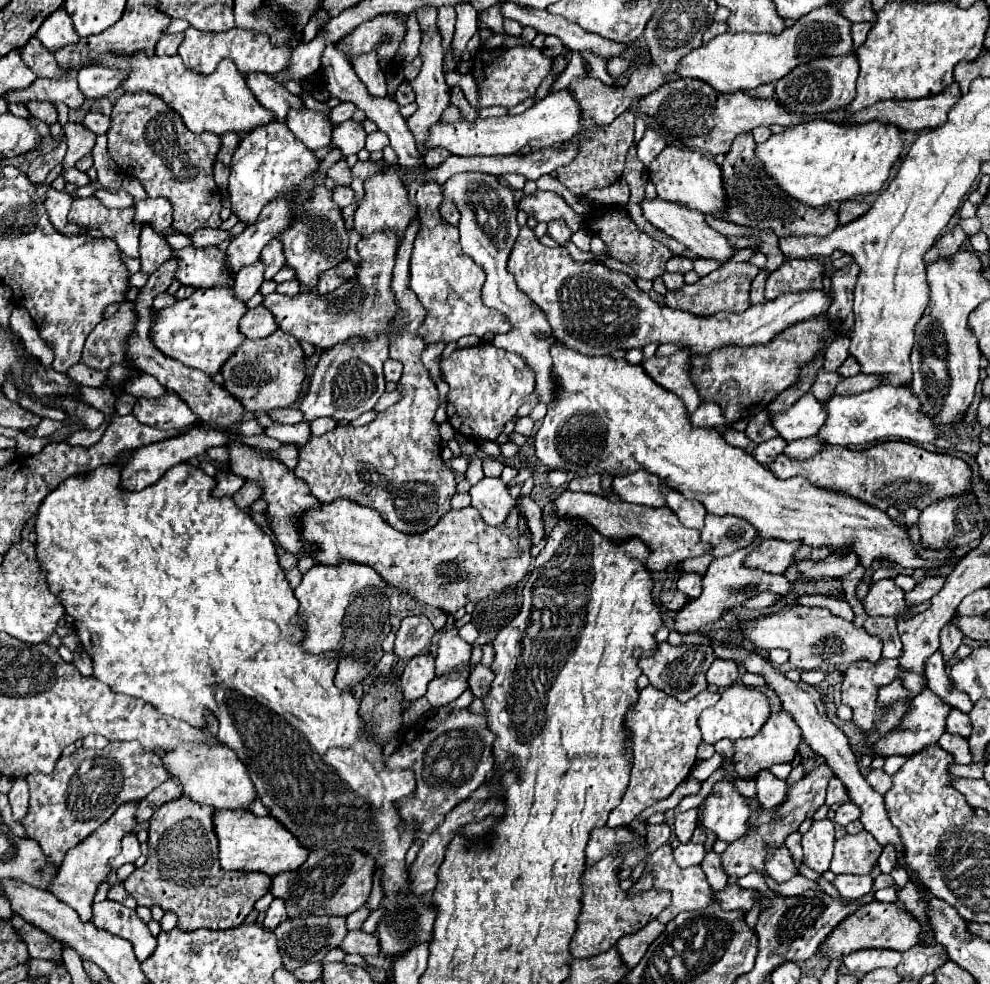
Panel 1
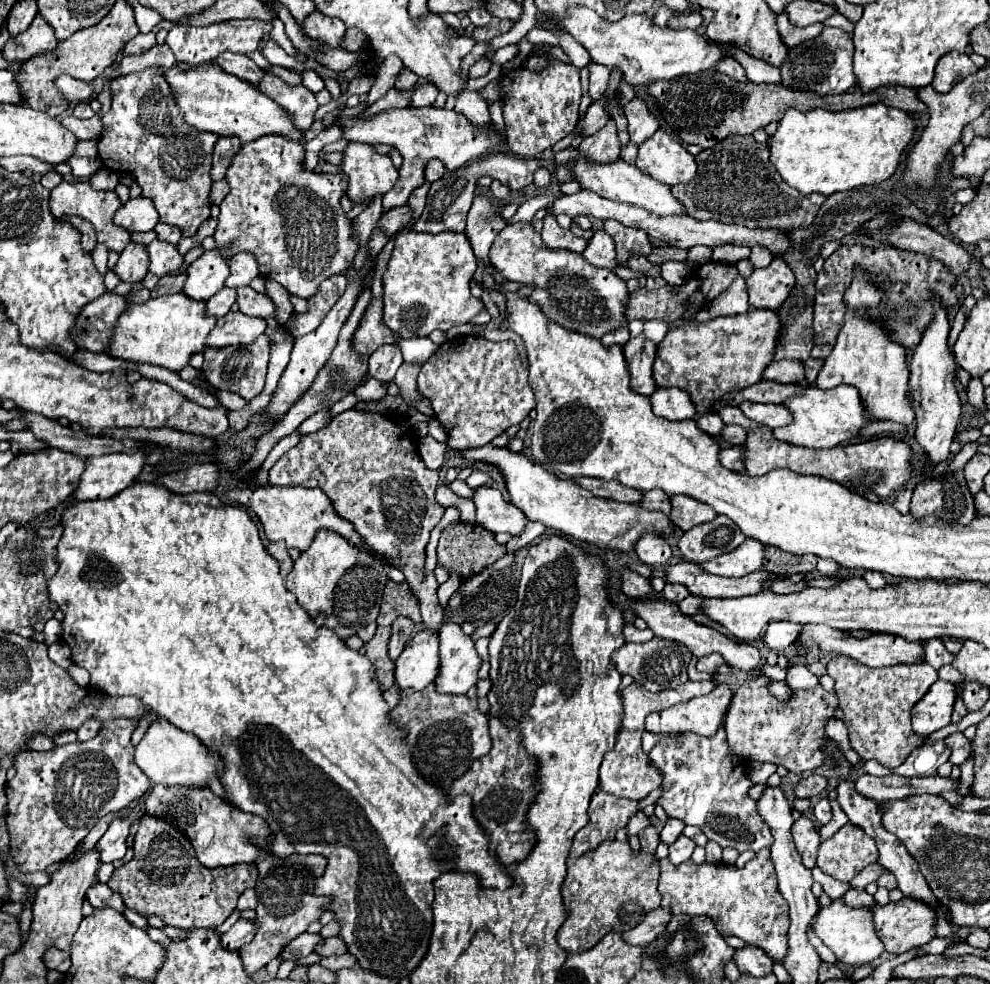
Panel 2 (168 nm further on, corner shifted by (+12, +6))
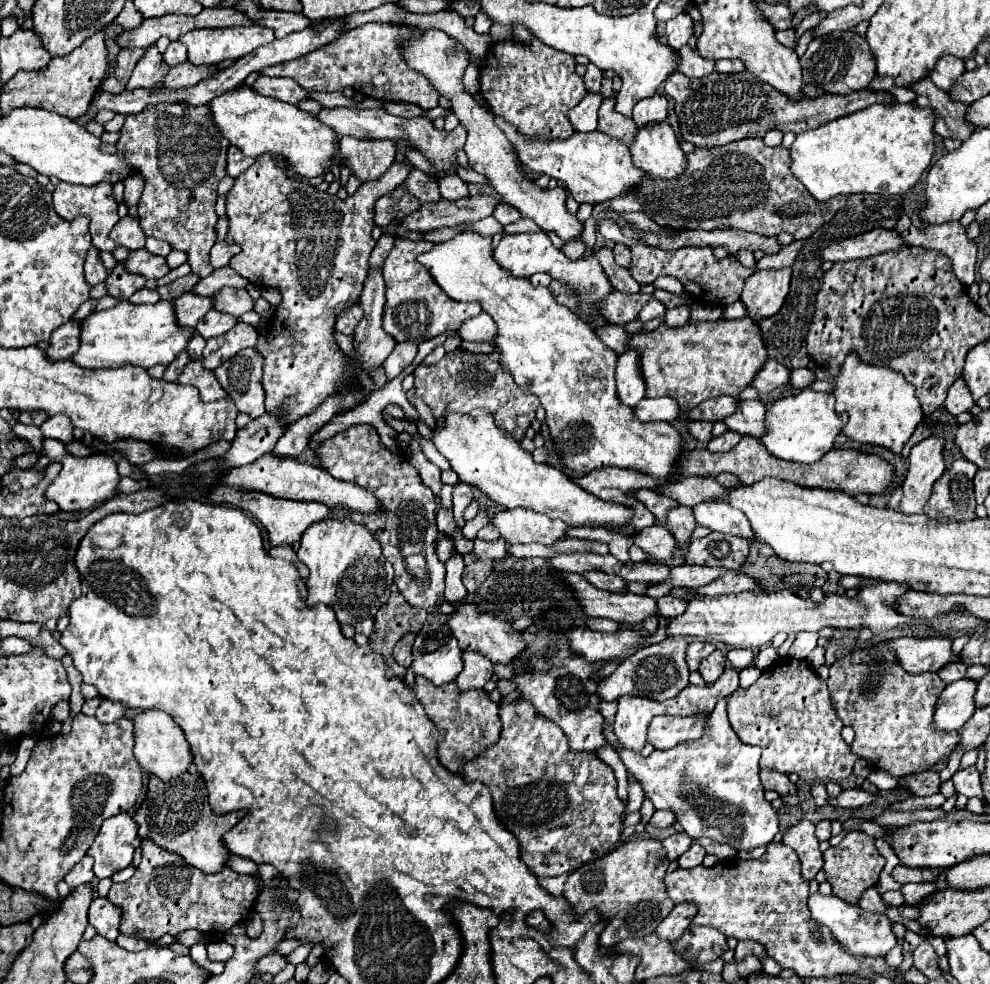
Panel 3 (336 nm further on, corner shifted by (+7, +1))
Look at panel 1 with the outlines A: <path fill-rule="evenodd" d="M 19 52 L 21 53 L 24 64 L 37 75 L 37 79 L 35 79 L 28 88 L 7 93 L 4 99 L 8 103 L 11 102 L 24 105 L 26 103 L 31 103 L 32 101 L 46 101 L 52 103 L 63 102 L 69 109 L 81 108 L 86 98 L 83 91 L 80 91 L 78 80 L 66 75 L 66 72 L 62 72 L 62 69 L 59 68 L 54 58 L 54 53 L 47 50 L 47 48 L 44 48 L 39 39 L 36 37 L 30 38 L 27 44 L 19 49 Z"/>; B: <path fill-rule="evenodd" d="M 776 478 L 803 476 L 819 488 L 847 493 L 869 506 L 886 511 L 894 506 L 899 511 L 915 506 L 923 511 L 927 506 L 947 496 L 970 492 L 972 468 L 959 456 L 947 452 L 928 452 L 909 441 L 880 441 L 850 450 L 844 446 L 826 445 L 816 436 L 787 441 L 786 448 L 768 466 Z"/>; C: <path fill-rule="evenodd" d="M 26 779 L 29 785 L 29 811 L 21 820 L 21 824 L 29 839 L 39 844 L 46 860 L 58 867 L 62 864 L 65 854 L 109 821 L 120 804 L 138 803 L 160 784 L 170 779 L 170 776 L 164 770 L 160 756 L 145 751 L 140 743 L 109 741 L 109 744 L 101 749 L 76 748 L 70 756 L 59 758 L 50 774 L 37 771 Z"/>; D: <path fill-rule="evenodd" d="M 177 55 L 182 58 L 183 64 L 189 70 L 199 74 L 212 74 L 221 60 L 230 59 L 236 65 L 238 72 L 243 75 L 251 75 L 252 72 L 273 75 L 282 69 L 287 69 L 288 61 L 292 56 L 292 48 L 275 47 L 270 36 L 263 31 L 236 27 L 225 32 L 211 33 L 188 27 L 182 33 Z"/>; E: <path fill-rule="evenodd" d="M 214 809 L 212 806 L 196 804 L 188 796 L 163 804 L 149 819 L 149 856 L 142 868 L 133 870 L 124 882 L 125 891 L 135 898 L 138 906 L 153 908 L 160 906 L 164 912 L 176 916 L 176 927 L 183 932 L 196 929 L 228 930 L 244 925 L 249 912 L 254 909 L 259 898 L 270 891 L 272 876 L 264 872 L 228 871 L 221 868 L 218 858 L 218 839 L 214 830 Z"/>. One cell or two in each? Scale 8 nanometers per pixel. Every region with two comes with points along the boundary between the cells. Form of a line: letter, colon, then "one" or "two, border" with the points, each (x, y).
A: two, border (66, 75), (62, 78), (37, 77)
B: two, border (826, 446), (804, 459), (792, 458), (782, 453)
C: one
D: one
E: one

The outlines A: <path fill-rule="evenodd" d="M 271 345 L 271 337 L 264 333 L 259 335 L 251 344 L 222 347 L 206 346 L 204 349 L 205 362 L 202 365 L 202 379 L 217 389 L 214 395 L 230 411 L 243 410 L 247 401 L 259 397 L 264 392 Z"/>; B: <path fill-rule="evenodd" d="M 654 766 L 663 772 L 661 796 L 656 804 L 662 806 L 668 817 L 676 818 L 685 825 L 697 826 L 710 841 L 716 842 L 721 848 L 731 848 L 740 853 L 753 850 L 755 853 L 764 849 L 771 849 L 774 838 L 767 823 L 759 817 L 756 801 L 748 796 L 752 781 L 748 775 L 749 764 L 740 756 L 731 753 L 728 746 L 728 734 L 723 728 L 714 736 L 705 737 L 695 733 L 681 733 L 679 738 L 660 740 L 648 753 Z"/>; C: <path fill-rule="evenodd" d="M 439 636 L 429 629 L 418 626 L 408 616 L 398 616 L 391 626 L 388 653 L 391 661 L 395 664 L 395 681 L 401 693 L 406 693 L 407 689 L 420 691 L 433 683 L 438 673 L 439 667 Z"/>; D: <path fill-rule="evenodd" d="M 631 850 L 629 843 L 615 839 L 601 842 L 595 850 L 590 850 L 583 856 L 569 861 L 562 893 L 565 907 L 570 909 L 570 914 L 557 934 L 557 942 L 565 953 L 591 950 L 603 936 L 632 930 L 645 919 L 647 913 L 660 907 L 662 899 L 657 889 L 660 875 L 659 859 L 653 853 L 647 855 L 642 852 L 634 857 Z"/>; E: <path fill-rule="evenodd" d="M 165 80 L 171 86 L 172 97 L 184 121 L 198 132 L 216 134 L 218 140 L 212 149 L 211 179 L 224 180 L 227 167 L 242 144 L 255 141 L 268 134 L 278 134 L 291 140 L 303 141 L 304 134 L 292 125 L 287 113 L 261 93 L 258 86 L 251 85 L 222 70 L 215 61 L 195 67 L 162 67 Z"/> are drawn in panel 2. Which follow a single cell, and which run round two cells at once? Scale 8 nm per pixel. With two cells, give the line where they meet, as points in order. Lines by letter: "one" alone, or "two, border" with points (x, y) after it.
A: two, border (217, 390), (224, 389), (236, 392), (246, 401)
B: one
C: two, border (418, 629), (405, 645), (394, 661)
D: one
E: two, border (218, 137), (221, 135), (235, 135), (242, 143)

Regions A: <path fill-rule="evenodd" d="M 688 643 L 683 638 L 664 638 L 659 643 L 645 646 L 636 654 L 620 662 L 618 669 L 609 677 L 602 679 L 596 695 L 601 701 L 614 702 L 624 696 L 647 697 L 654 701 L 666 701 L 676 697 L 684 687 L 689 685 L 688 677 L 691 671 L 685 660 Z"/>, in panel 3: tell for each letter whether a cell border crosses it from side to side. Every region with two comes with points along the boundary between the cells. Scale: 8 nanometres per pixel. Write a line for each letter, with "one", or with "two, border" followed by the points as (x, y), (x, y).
A: one

